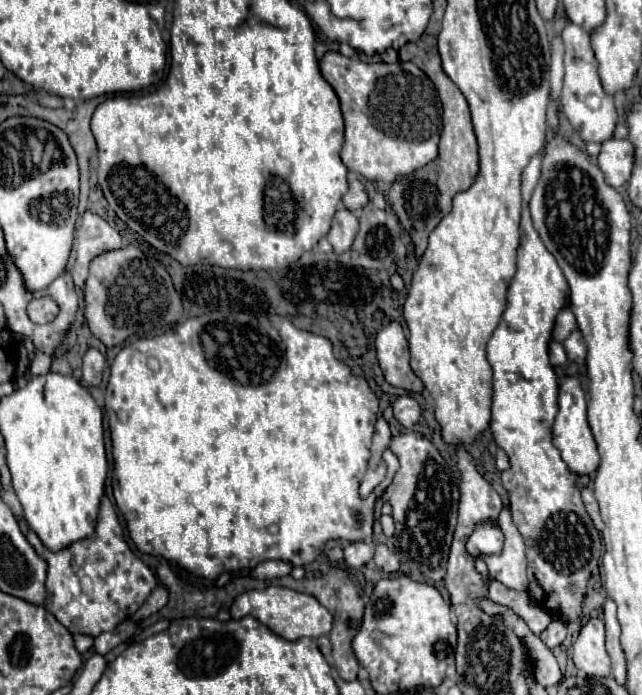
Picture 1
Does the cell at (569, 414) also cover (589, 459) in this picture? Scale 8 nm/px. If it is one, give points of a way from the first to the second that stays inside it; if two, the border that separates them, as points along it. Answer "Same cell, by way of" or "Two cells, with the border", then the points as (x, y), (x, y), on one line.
Same cell, by way of (574, 439)

